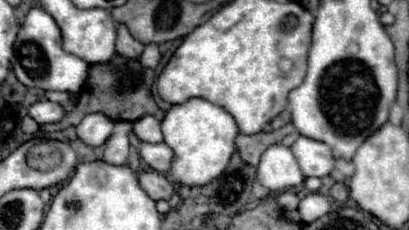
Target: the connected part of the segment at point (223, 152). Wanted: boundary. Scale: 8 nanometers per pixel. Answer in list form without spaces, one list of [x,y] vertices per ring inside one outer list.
[[[197,97],[187,103],[173,105],[161,121],[161,131],[163,141],[173,149],[169,175],[175,183],[187,187],[203,187],[225,171],[235,151],[235,137],[239,133],[237,123],[225,109]]]

